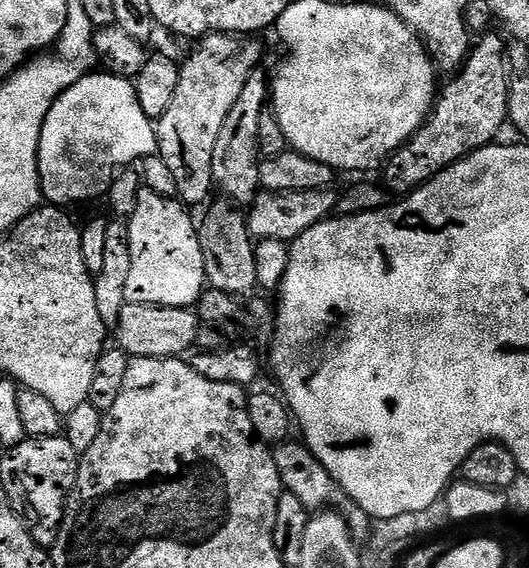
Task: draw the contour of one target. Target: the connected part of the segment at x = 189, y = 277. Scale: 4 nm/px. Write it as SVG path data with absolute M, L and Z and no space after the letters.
M145 188L137 198L135 210L127 218L130 232L131 272L125 301L171 308L193 308L207 289L203 249L198 227L190 211L177 198L165 198Z

